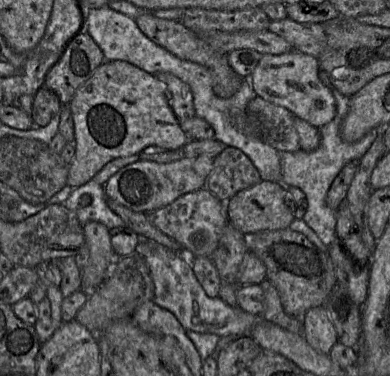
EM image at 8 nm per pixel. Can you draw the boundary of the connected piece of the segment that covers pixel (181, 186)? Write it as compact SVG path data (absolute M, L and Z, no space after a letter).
M198 156L183 158L170 163L138 160L119 169L104 184L107 199L138 212L148 212L166 206L180 196L197 191L206 186L213 169L214 158Z

